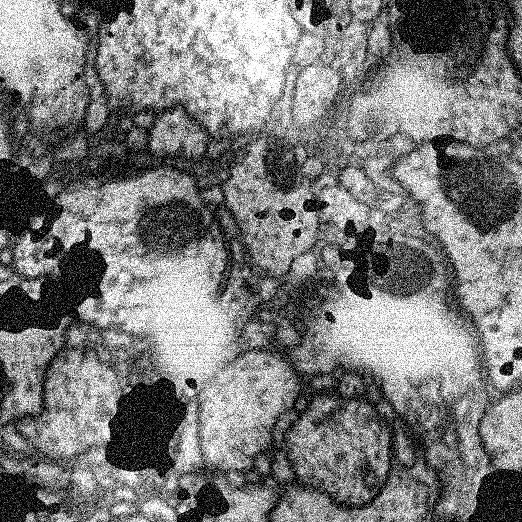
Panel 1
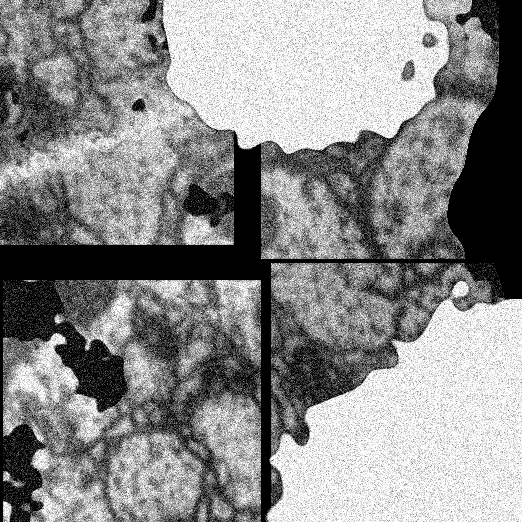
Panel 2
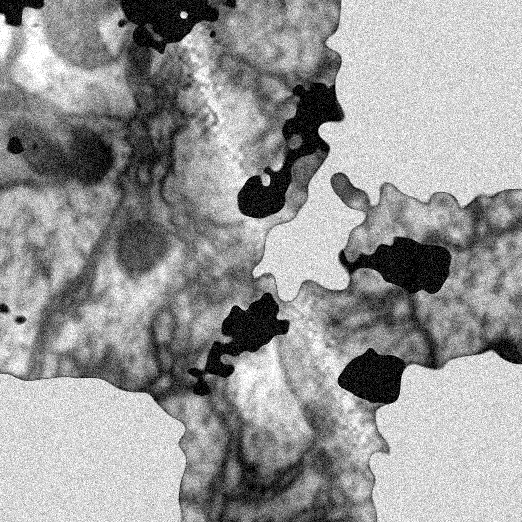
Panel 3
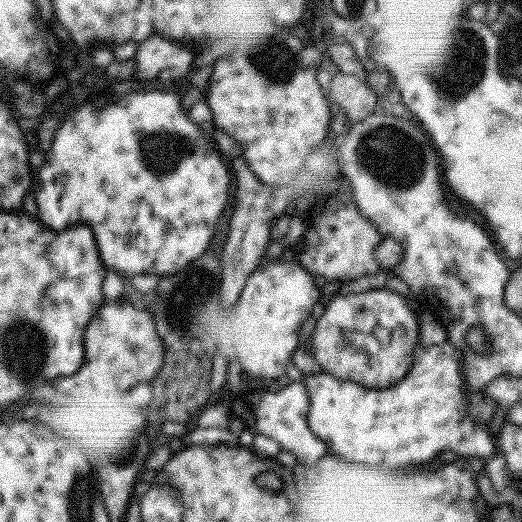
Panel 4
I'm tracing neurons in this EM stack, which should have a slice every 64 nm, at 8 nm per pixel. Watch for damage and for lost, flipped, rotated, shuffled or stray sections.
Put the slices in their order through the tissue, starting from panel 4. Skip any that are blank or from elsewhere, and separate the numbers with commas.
4, 1, 2, 3

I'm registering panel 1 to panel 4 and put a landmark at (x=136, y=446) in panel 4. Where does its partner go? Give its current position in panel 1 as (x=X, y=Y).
(x=83, y=503)

